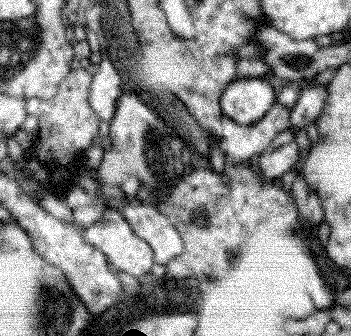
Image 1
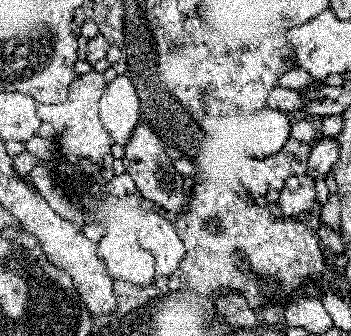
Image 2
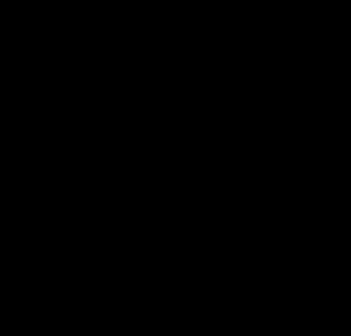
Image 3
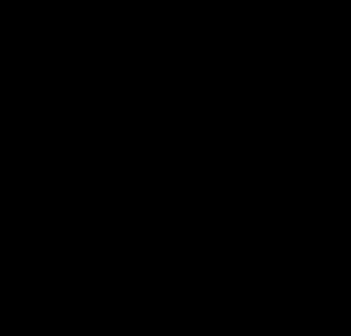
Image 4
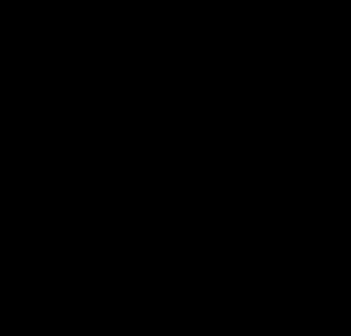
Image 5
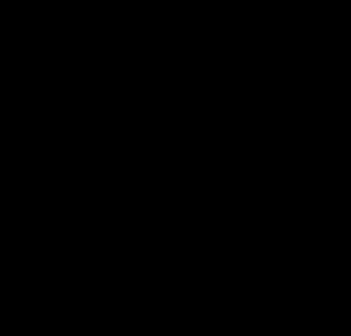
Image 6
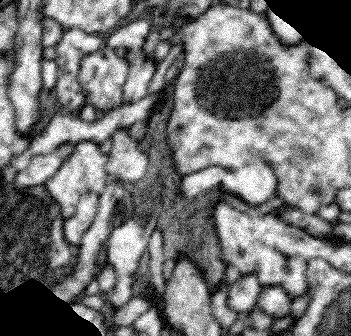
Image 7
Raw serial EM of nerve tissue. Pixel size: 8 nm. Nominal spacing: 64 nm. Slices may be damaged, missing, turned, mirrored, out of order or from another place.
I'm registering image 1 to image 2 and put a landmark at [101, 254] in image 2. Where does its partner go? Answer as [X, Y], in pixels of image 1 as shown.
[88, 242]

